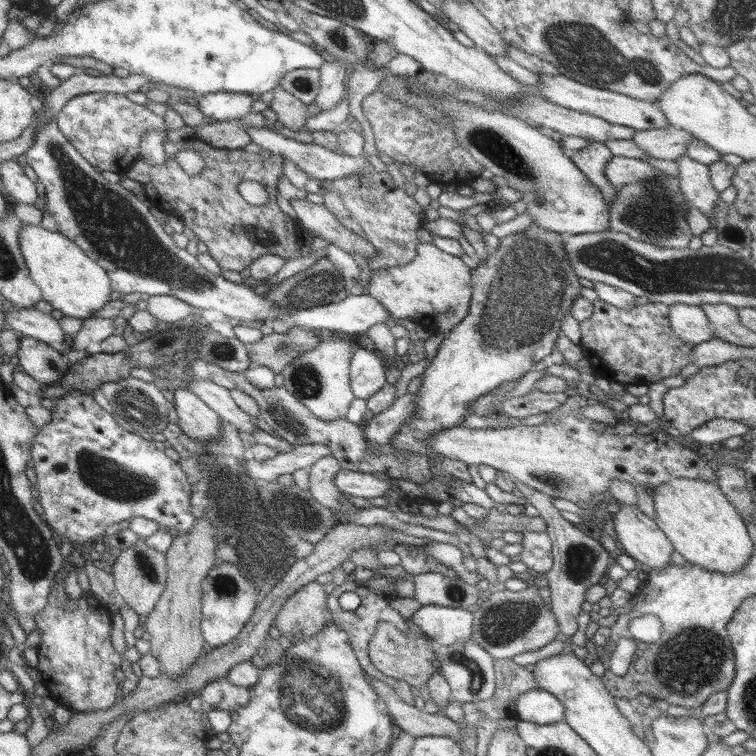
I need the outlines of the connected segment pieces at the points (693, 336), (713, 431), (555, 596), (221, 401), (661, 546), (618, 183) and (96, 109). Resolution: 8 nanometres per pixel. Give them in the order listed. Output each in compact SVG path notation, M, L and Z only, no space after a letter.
M676 303L669 309L668 324L686 344L696 346L714 338L714 327L701 306Z
M714 418L714 420L709 420L702 426L692 429L689 435L698 444L716 444L716 442L723 442L727 438L732 438L732 436L745 435L751 429L752 427L746 423L742 424L735 420Z
M516 480L515 485L517 486L516 493L537 508L539 516L547 524L546 533L549 534L552 541L551 555L553 556L552 568L546 573L547 588L550 590L550 600L552 601L551 610L558 621L561 635L564 638L573 636L578 630L576 618L581 612L582 603L586 601L586 591L602 580L602 576L611 567L613 558L600 541L589 537L562 516L559 510L552 505L553 497L524 486Z
M192 380L189 384L184 384L187 388L214 411L222 421L232 423L240 428L241 432L253 434L253 430L258 427L255 419L246 410L242 410L231 398L230 391L226 388L208 382L208 380Z
M619 504L620 510L613 514L612 524L622 550L635 562L648 568L664 568L672 563L674 547L660 530L654 519L638 510L636 506Z
M614 155L604 169L607 181L616 189L631 182L659 177L658 173L658 170L642 159Z
M90 92L72 97L56 117L56 127L68 139L68 142L94 167L100 172L116 172L123 174L129 166L139 158L141 138L146 132L152 130L170 130L164 122L162 115L157 115L147 106L142 106L132 102L125 95L112 93Z

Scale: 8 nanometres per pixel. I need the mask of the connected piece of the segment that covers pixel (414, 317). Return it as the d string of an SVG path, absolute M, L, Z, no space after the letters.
M420 243L417 246L416 256L410 262L404 263L402 266L373 271L367 284L366 293L376 298L384 310L390 314L390 325L395 325L395 320L408 318L416 325L423 326L424 330L430 334L429 338L436 334L448 336L452 328L456 328L460 324L470 309L473 293L471 276L472 269L460 257L448 254L436 248L432 243Z

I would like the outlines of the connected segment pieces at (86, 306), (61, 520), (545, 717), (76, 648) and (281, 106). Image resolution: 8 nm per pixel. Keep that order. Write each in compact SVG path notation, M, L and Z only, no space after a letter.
M24 224L20 231L20 248L30 278L41 288L42 300L64 316L90 319L90 315L98 313L111 301L113 290L106 270L59 231Z
M80 390L66 395L54 401L54 408L52 408L52 420L47 426L39 428L35 434L35 441L32 445L32 464L36 472L38 485L35 486L38 496L40 496L40 504L44 508L44 513L41 515L45 523L56 533L58 536L67 536L72 540L72 544L91 544L96 540L103 538L104 533L111 525L118 524L122 521L128 521L134 516L147 518L152 522L156 522L159 528L169 531L169 533L176 538L180 534L186 534L192 530L197 518L191 511L191 492L192 488L188 482L187 477L181 470L179 464L174 462L172 458L168 458L165 452L160 452L154 442L146 440L138 435L138 432L124 430L117 422L112 413L108 413L104 408L101 408L93 398L92 395L80 392Z
M529 690L520 694L514 709L518 720L536 725L560 722L564 718L564 705L553 694L545 690Z
M53 583L53 589L48 595L46 609L36 619L40 643L37 646L39 665L36 668L41 673L41 682L55 699L71 711L91 713L106 710L115 705L120 698L120 683L114 677L114 670L122 664L123 656L112 644L112 612L92 593L84 592L78 600L70 600L66 596L63 583Z
M280 85L273 90L269 107L276 113L277 120L284 125L284 128L294 132L306 130L307 105Z

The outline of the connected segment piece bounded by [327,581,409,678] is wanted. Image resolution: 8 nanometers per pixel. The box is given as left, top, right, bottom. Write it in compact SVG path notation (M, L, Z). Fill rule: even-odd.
M345 581L342 585L336 586L333 592L327 596L327 608L332 615L333 623L340 628L340 630L343 630L347 634L350 646L352 647L354 654L357 656L358 662L360 663L360 666L362 667L362 670L365 672L366 676L376 678L376 668L371 663L368 654L369 642L372 636L374 636L375 628L379 625L379 622L391 622L402 634L406 634L409 631L407 619L403 618L398 610L394 610L394 608L390 606L389 598L378 596L378 594L370 591L368 586L357 582L352 583ZM348 591L356 592L360 599L362 599L360 606L358 606L354 612L342 610L339 604L340 595L343 592Z

